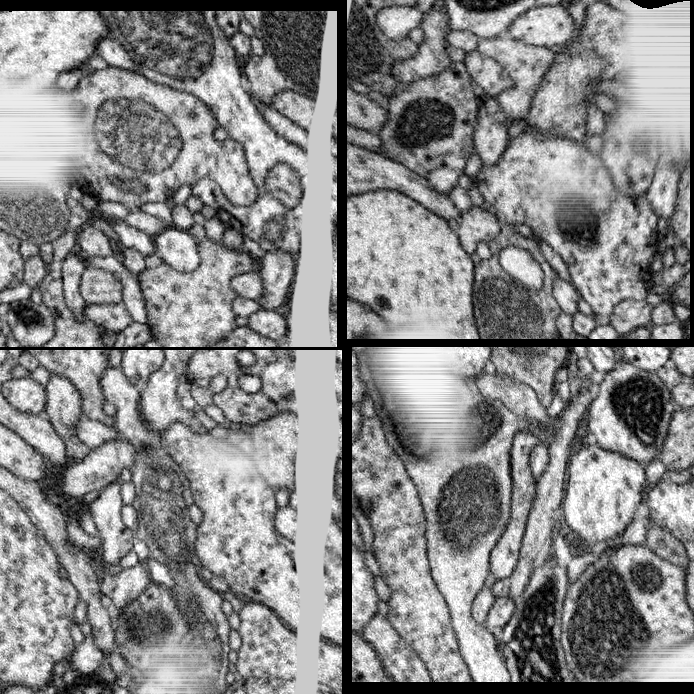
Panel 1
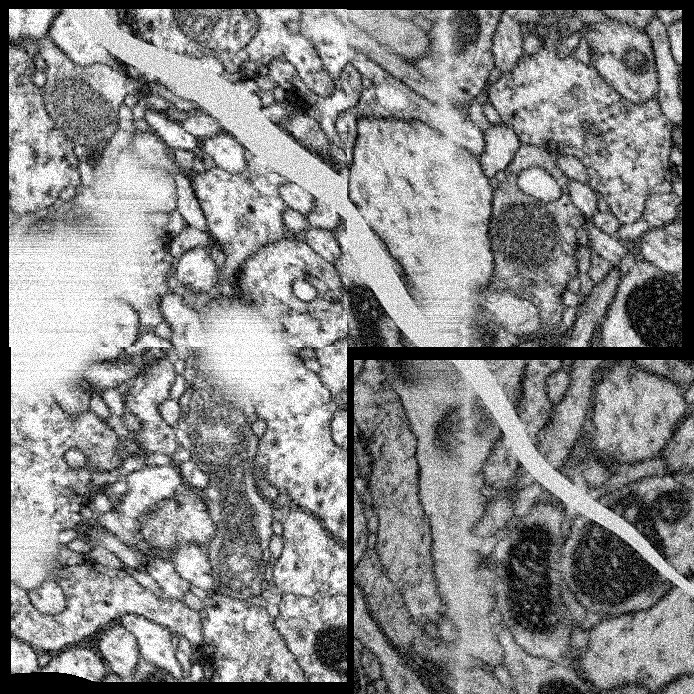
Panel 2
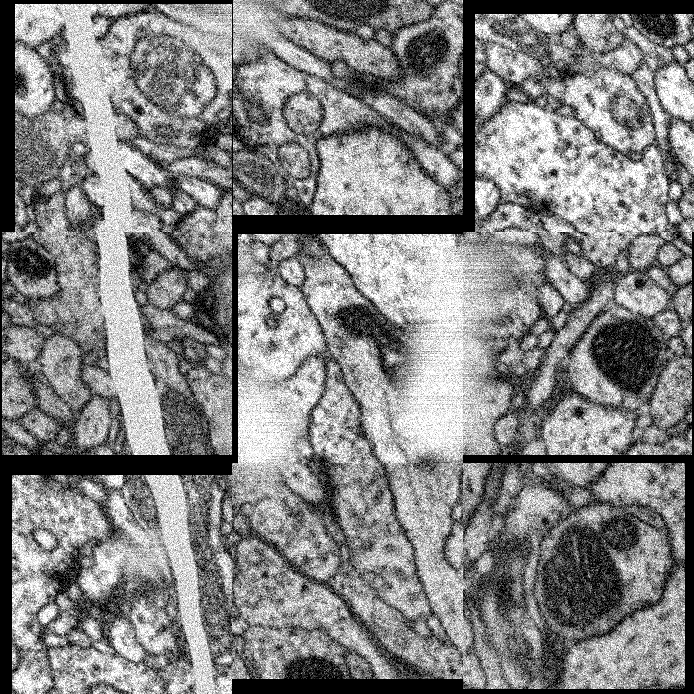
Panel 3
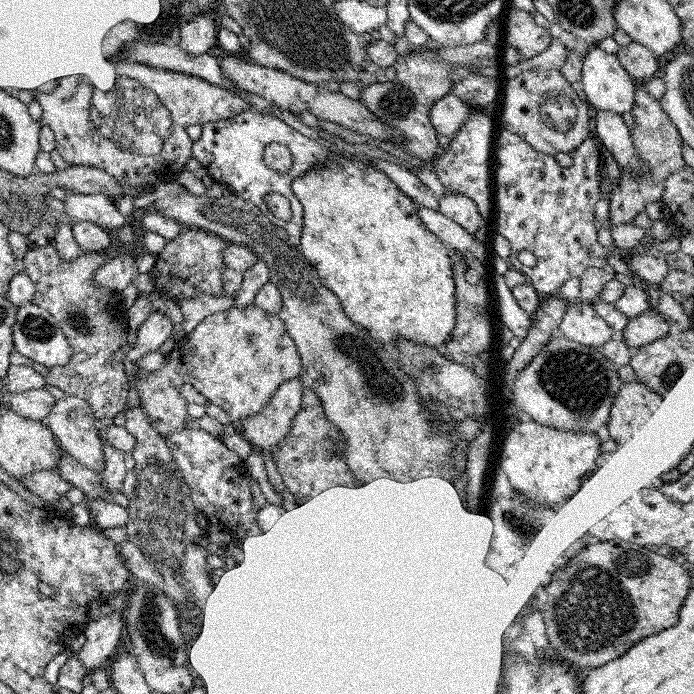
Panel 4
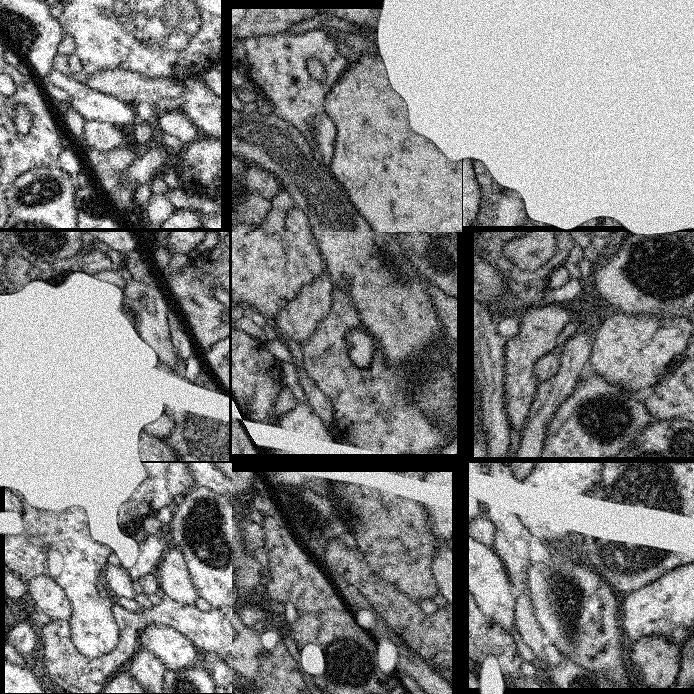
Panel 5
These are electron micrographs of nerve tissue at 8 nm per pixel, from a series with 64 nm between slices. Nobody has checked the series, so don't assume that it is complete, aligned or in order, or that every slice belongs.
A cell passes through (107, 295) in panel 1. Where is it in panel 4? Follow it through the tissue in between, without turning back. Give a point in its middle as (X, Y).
(117, 273)

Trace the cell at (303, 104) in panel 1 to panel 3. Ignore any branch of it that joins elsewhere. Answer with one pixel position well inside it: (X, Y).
(364, 56)

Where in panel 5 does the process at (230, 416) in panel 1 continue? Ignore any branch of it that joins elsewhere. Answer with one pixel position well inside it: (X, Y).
(266, 265)

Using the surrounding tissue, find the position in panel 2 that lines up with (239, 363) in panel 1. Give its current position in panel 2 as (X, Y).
(297, 293)

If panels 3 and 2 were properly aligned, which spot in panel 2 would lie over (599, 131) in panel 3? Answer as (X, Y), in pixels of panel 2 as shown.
(606, 73)

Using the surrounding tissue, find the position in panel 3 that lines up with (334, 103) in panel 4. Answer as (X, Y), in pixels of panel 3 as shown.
(365, 48)

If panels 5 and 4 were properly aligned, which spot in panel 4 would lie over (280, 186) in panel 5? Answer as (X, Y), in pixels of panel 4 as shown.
(248, 259)

